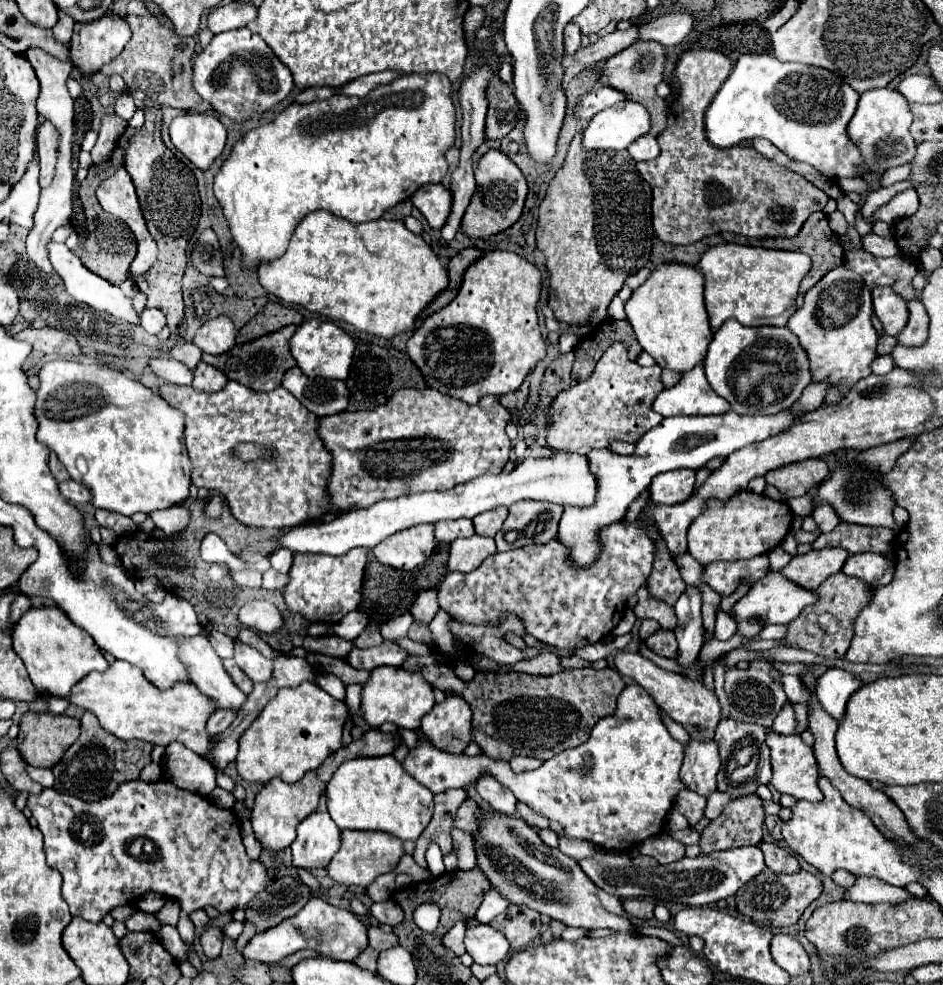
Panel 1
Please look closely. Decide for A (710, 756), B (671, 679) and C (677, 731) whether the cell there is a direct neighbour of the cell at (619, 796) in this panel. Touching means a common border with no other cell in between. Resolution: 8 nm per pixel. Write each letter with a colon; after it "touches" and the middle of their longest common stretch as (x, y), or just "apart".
A: touches (679, 770)
B: touches (648, 693)
C: touches (667, 729)

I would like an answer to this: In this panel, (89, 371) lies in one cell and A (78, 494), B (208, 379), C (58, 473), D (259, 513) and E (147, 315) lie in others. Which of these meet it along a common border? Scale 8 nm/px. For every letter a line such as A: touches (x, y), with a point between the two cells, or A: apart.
A: touches (84, 487)
B: apart
C: touches (62, 463)
D: touches (183, 432)
E: apart

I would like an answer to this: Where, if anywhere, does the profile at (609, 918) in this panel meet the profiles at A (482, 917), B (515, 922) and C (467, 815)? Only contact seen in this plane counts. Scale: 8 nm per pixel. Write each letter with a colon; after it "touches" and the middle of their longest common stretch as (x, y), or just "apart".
A: touches (500, 894)
B: touches (528, 907)
C: touches (476, 820)

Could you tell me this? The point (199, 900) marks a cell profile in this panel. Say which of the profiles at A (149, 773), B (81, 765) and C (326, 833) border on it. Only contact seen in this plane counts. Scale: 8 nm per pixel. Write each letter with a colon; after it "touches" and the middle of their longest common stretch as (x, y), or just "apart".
A: touches (149, 782)
B: touches (94, 800)
C: apart

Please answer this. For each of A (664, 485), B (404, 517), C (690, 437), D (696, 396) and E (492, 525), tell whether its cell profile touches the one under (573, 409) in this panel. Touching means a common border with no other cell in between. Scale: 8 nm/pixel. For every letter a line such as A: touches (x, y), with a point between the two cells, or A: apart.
A: apart
B: touches (574, 452)
C: touches (648, 430)
D: touches (652, 404)
E: apart

